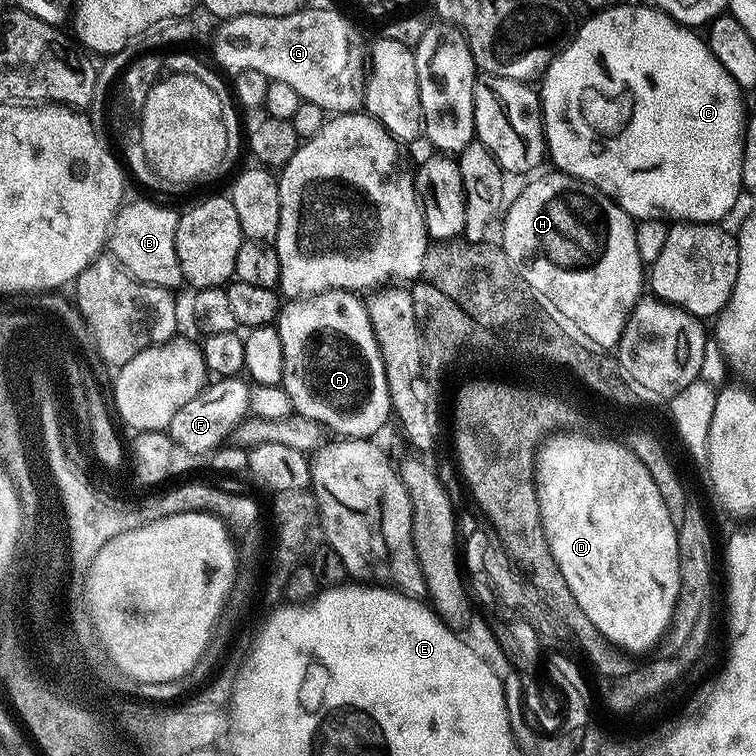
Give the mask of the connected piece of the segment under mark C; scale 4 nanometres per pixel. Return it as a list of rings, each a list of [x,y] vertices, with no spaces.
[[[624,4],[597,11],[584,25],[577,27],[574,39],[568,47],[552,61],[551,67],[542,77],[539,85],[540,103],[544,118],[544,139],[546,152],[553,160],[555,167],[568,176],[576,176],[584,180],[591,187],[604,192],[614,203],[627,212],[637,221],[658,220],[667,218],[672,222],[691,222],[694,224],[710,224],[723,221],[723,216],[736,204],[736,199],[742,196],[742,150],[744,149],[744,125],[746,123],[746,111],[744,112],[744,100],[742,89],[734,82],[734,78],[714,58],[707,43],[695,36],[695,31],[689,30],[672,17],[667,16],[658,8],[631,8]]]

